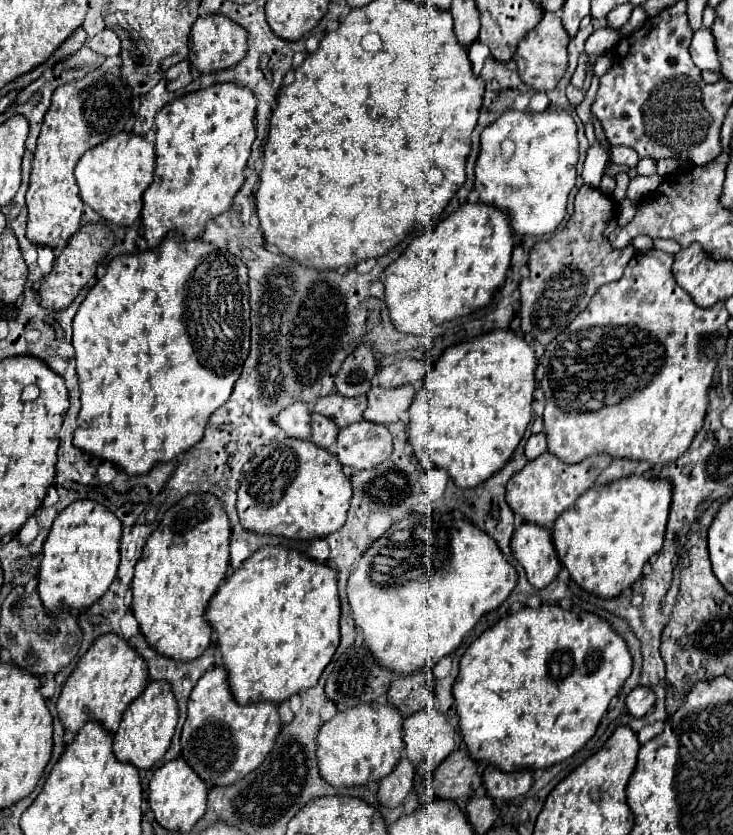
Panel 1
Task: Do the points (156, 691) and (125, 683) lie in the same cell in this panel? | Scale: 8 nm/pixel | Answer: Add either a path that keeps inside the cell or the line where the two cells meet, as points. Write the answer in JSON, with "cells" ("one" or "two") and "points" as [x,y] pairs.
{"cells":"two","points":[[114,733],[119,729],[119,724],[127,706],[145,691],[148,681],[151,680]]}

